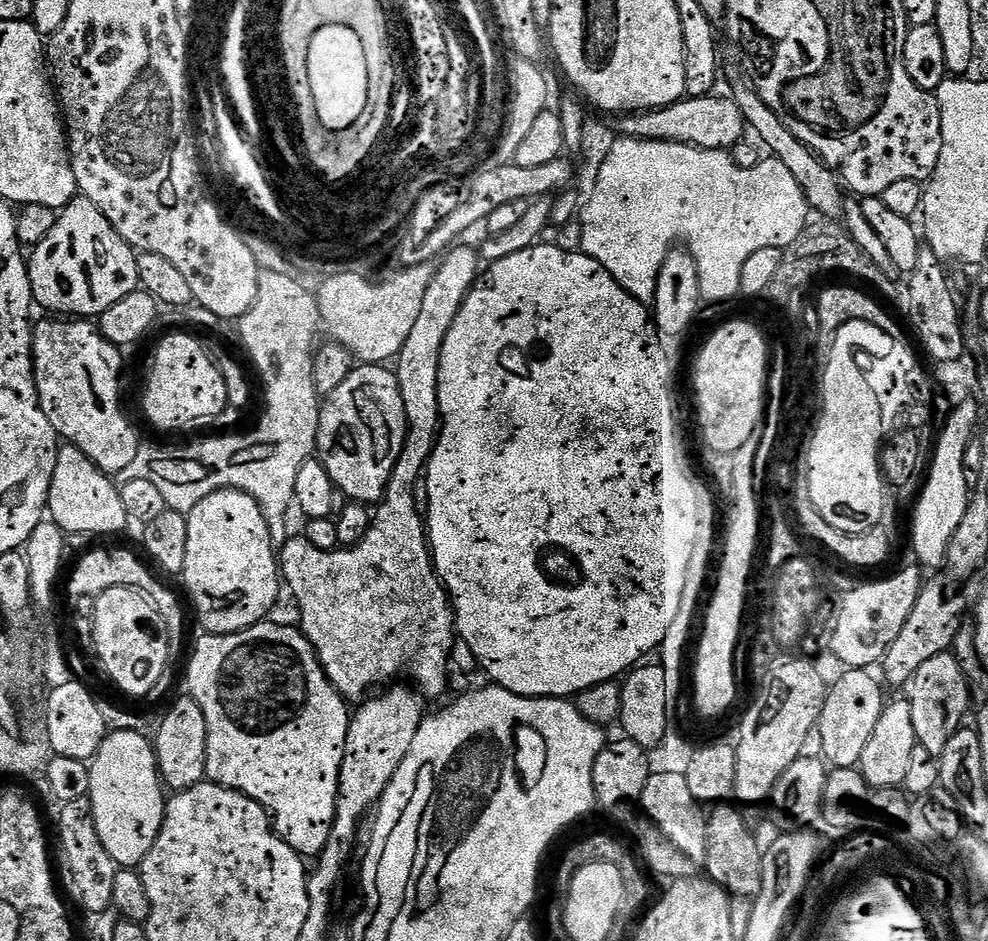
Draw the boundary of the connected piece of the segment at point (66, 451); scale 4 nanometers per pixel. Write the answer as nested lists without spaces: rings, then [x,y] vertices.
[[[65,443],[58,450],[54,462],[54,478],[50,478],[47,515],[66,534],[77,532],[89,538],[120,532],[130,524],[126,506],[122,506],[117,481],[104,472],[74,444]]]

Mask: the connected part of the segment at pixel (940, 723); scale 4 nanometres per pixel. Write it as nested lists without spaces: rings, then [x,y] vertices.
[[[951,651],[938,654],[927,662],[922,662],[918,674],[907,685],[906,698],[910,702],[910,714],[914,718],[916,742],[926,746],[930,754],[940,756],[946,750],[946,742],[965,723],[964,715],[970,709],[970,697],[966,678]]]

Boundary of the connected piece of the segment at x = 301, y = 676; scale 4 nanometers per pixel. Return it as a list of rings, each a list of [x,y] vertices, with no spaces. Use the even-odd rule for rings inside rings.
[[[261,622],[250,626],[249,628],[243,628],[240,632],[231,632],[225,636],[213,636],[211,634],[201,635],[201,640],[197,642],[196,649],[192,652],[192,661],[188,664],[188,688],[192,699],[198,702],[198,706],[202,710],[202,714],[206,718],[206,776],[211,783],[221,784],[224,788],[233,788],[235,792],[240,792],[244,796],[250,797],[254,802],[258,802],[268,812],[268,815],[272,822],[272,827],[277,836],[281,836],[288,843],[295,852],[300,853],[305,858],[315,858],[320,855],[320,851],[326,846],[326,842],[330,838],[330,830],[332,829],[332,823],[334,822],[334,814],[336,813],[336,800],[339,798],[338,794],[338,782],[340,781],[340,771],[342,770],[342,754],[346,750],[346,734],[348,733],[348,722],[350,719],[350,708],[346,703],[344,697],[338,694],[338,690],[334,687],[326,678],[324,673],[324,667],[320,665],[320,660],[316,657],[316,652],[312,648],[312,644],[305,637],[299,627],[292,626],[287,628],[284,624],[268,624],[269,622]]]

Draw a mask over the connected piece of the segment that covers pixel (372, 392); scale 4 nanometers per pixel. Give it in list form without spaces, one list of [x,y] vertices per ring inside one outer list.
[[[361,363],[323,401],[316,452],[337,489],[343,495],[345,492],[349,501],[375,506],[384,499],[390,474],[404,452],[407,437],[408,419],[395,371],[388,366]]]

